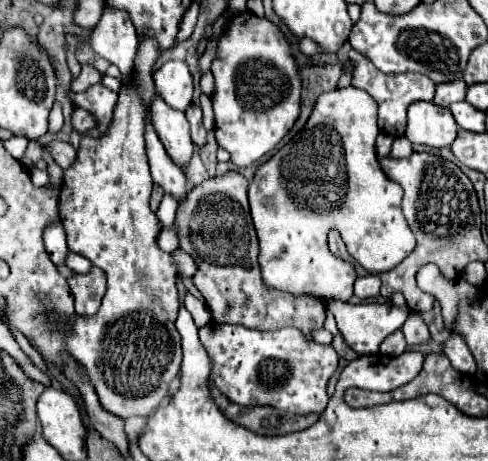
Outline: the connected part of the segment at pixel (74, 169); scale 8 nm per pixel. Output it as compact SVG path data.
M150 36L138 38L138 60L134 62L134 80L124 82L118 92L118 104L114 108L114 116L110 128L94 138L84 134L80 140L80 148L76 152L76 160L70 168L64 170L62 188L60 188L60 222L66 230L68 248L84 258L88 258L94 266L104 270L108 278L108 288L102 298L102 306L94 316L76 316L72 324L68 324L66 332L66 350L86 372L86 378L94 386L102 408L118 418L130 416L150 416L162 398L168 394L170 382L178 376L182 350L180 350L180 334L174 326L180 298L176 288L176 264L172 254L166 254L158 248L156 238L160 228L158 216L150 210L150 192L152 192L152 176L148 170L146 158L146 142L144 128L146 116L150 112L150 102L154 98L154 62L160 56L158 44L150 40Z

